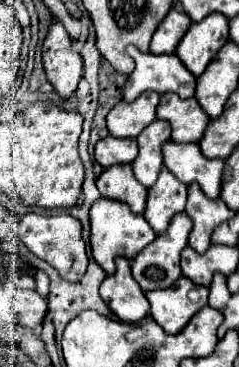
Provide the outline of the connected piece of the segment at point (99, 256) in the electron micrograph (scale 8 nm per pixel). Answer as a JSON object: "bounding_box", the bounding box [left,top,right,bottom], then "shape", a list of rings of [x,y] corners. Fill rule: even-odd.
{"bounding_box":[90,198,156,276],"shape":[[[100,198],[98,202],[94,202],[96,206],[90,208],[90,224],[92,224],[92,234],[90,234],[90,248],[92,248],[92,256],[94,260],[104,268],[104,272],[108,272],[108,276],[112,276],[114,268],[114,260],[118,256],[126,258],[126,260],[134,260],[136,254],[140,254],[140,250],[144,250],[150,242],[154,242],[156,234],[154,230],[148,226],[148,222],[144,220],[144,216],[140,214],[132,214],[128,210],[128,206],[116,202],[116,200],[108,200],[108,198]]]}

